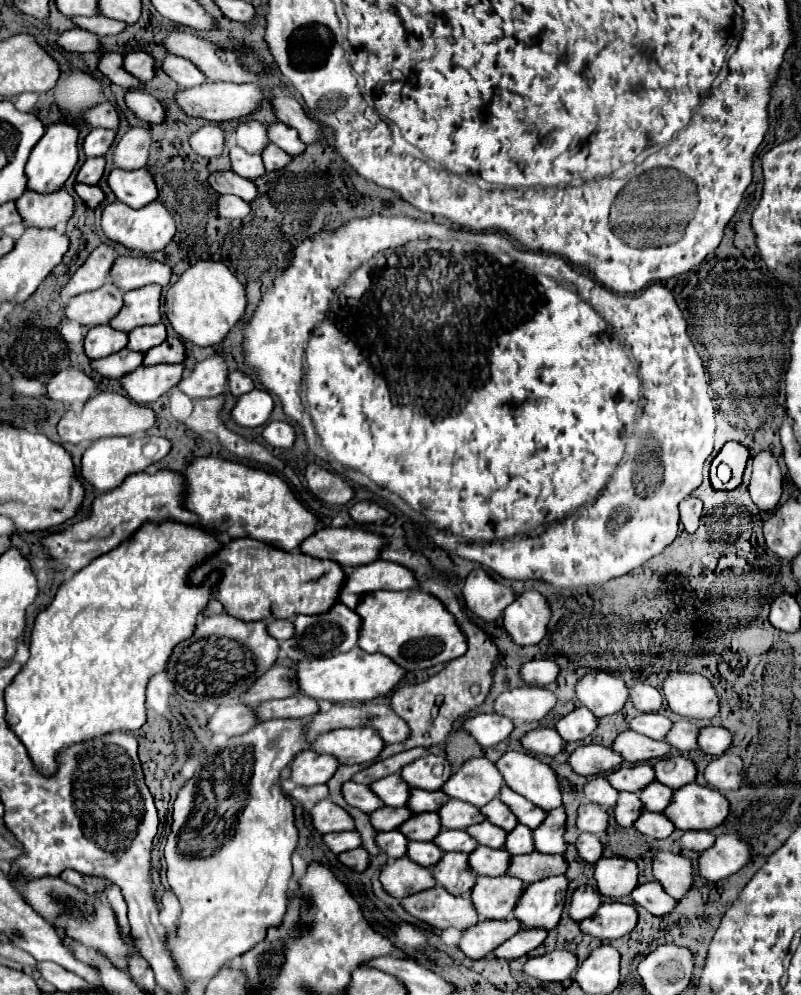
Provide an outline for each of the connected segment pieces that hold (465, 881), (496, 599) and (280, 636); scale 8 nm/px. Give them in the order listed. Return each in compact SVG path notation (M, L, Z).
M446 852L442 860L432 866L432 874L440 886L444 886L450 894L466 896L470 888L476 884L476 876L468 870L468 854Z
M484 568L468 574L462 596L468 610L484 620L498 618L504 608L516 600L514 590L494 580L490 574L486 574Z
M270 620L268 622L268 634L274 636L278 642L292 638L292 634L294 634L292 620Z

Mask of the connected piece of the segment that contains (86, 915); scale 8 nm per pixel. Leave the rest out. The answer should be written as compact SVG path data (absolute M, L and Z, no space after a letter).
M40 878L40 880L28 880L18 884L18 888L22 890L24 898L32 904L32 908L44 916L50 924L54 924L56 928L64 928L64 932L78 940L80 944L94 948L98 952L102 952L104 956L108 956L116 966L126 968L124 956L126 956L126 944L122 942L120 934L118 934L118 924L114 918L114 912L110 906L102 904L96 896L70 886L66 882L62 882L60 878Z

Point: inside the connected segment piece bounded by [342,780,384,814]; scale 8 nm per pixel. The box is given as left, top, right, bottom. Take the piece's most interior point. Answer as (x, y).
(358, 795)

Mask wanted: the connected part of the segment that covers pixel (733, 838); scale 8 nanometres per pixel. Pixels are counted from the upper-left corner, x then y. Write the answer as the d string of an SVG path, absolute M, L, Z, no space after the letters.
M724 834L716 838L716 844L710 850L704 850L700 854L698 874L708 882L718 882L726 876L736 874L750 862L750 858L752 850L748 842L736 834Z

